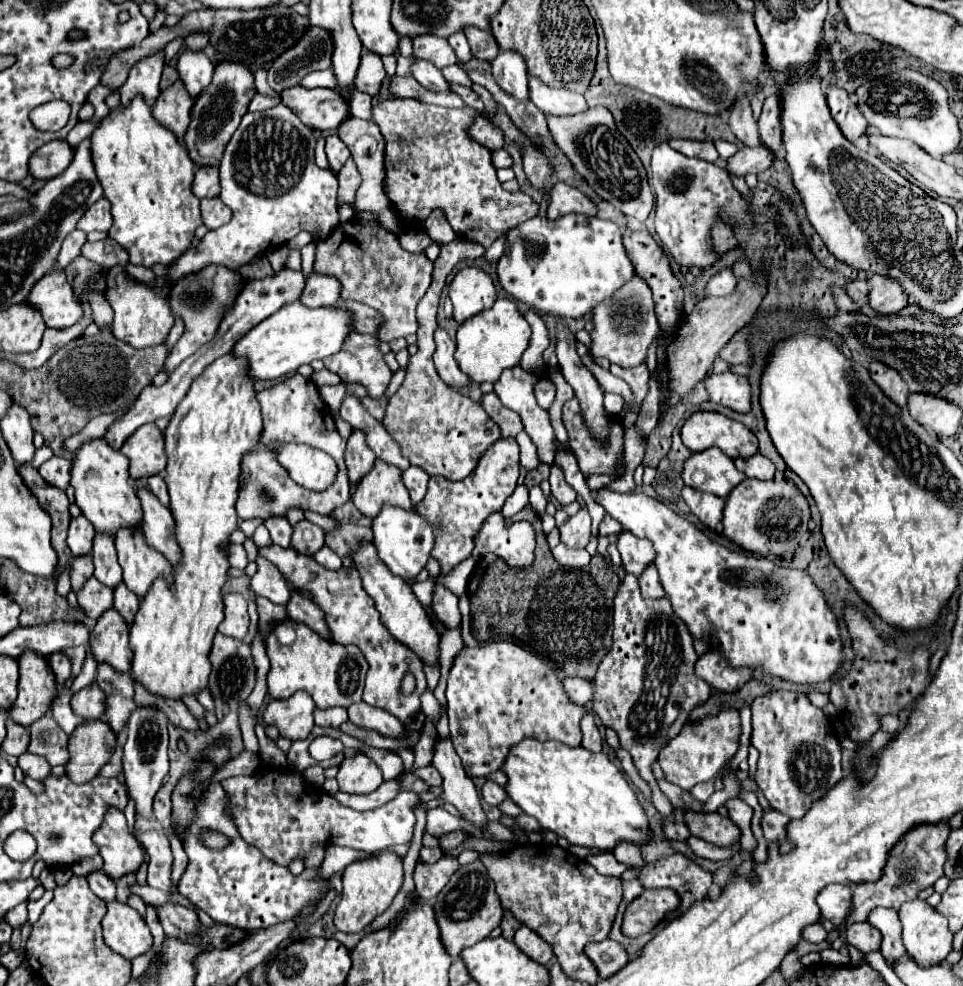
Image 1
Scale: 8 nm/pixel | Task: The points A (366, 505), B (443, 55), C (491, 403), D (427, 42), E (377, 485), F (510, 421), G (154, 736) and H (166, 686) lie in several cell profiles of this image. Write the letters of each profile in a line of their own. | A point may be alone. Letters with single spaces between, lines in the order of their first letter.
A E
B D
C F
G
H

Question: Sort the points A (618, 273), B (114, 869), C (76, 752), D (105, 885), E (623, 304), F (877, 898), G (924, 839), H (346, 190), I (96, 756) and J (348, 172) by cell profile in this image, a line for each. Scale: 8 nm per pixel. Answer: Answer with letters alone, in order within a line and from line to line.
A
B
C I
D
E
F G
H J

